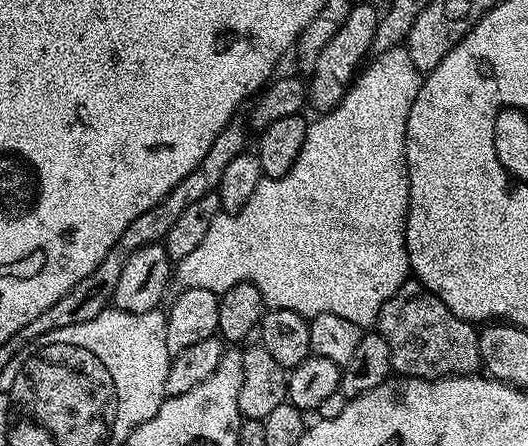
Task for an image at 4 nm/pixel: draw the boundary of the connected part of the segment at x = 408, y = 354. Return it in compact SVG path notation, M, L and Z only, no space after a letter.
M407 279L404 284L384 303L376 322L377 332L382 334L384 343L388 343L390 367L395 374L404 377L464 377L479 372L482 360L478 354L479 330L471 322L460 319L448 311L448 307L434 293L427 291L416 279Z

